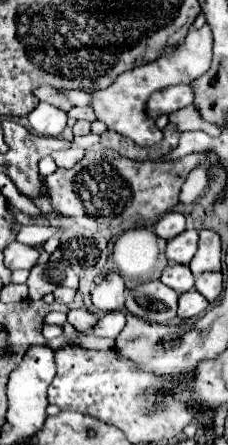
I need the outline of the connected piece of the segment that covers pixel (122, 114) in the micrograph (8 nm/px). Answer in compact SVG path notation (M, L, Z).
M204 25L202 29L188 33L186 39L174 47L174 51L164 53L160 59L146 63L144 67L134 67L132 71L126 71L124 75L120 75L120 79L116 79L116 83L112 83L106 89L92 91L90 97L92 97L94 115L98 121L106 123L106 129L132 139L140 147L152 147L162 141L162 131L144 113L146 99L162 87L178 85L178 83L192 83L192 79L198 79L200 75L208 71L210 61L212 61L212 31L208 25Z

